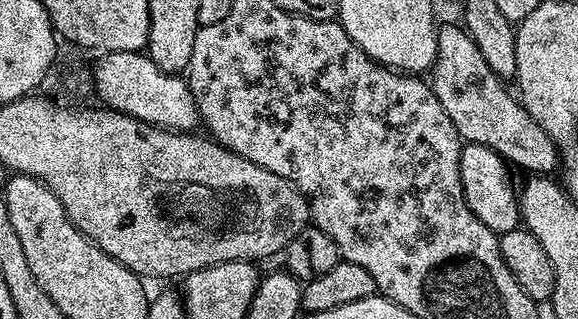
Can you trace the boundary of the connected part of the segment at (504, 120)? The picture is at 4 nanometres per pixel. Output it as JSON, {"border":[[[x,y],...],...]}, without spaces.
{"border":[[[446,24],[438,28],[438,56],[432,69],[432,87],[459,137],[467,144],[488,146],[515,169],[523,168],[526,174],[550,174],[554,167],[555,171],[560,157],[552,138],[544,134],[513,95],[506,93],[507,85],[499,80],[488,62],[484,62],[465,27],[457,27]]]}

